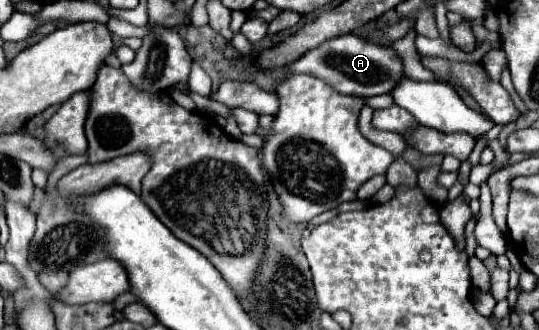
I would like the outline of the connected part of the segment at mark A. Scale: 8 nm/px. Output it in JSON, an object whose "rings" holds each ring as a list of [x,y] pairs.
{"rings":[[[354,34],[330,38],[330,40],[322,42],[320,46],[308,50],[302,58],[298,58],[298,62],[292,64],[292,72],[312,74],[312,76],[324,80],[326,84],[330,84],[340,94],[362,96],[362,98],[390,92],[404,74],[402,60],[398,58],[398,54],[394,54],[394,50],[390,50],[386,46],[378,46],[374,42],[368,42],[362,36],[354,36]]]}

